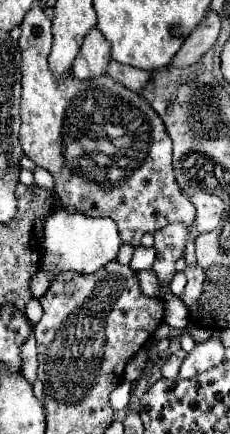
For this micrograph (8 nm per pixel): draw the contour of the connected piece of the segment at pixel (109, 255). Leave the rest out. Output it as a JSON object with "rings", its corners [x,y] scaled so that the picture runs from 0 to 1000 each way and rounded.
{"rings":[[[239,484],[196,507],[196,548],[187,548],[187,608],[248,613],[265,622],[317,622],[343,631],[396,631],[448,618],[465,604],[500,599],[526,567],[509,521],[474,502],[387,502],[370,493],[300,493],[283,484]]]}

